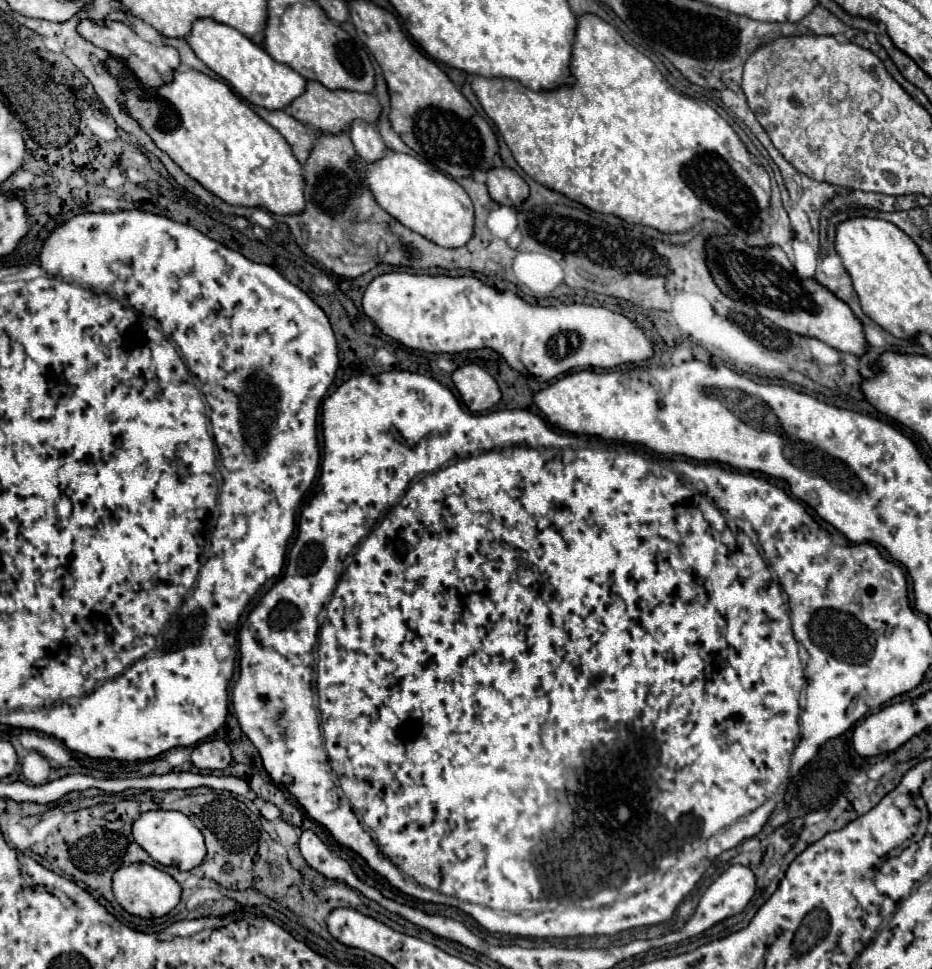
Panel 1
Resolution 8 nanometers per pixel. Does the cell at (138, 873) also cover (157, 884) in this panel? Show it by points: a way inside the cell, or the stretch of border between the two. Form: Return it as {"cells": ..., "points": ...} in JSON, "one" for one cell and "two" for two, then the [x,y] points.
{"cells":"one","points":[[147,875]]}

